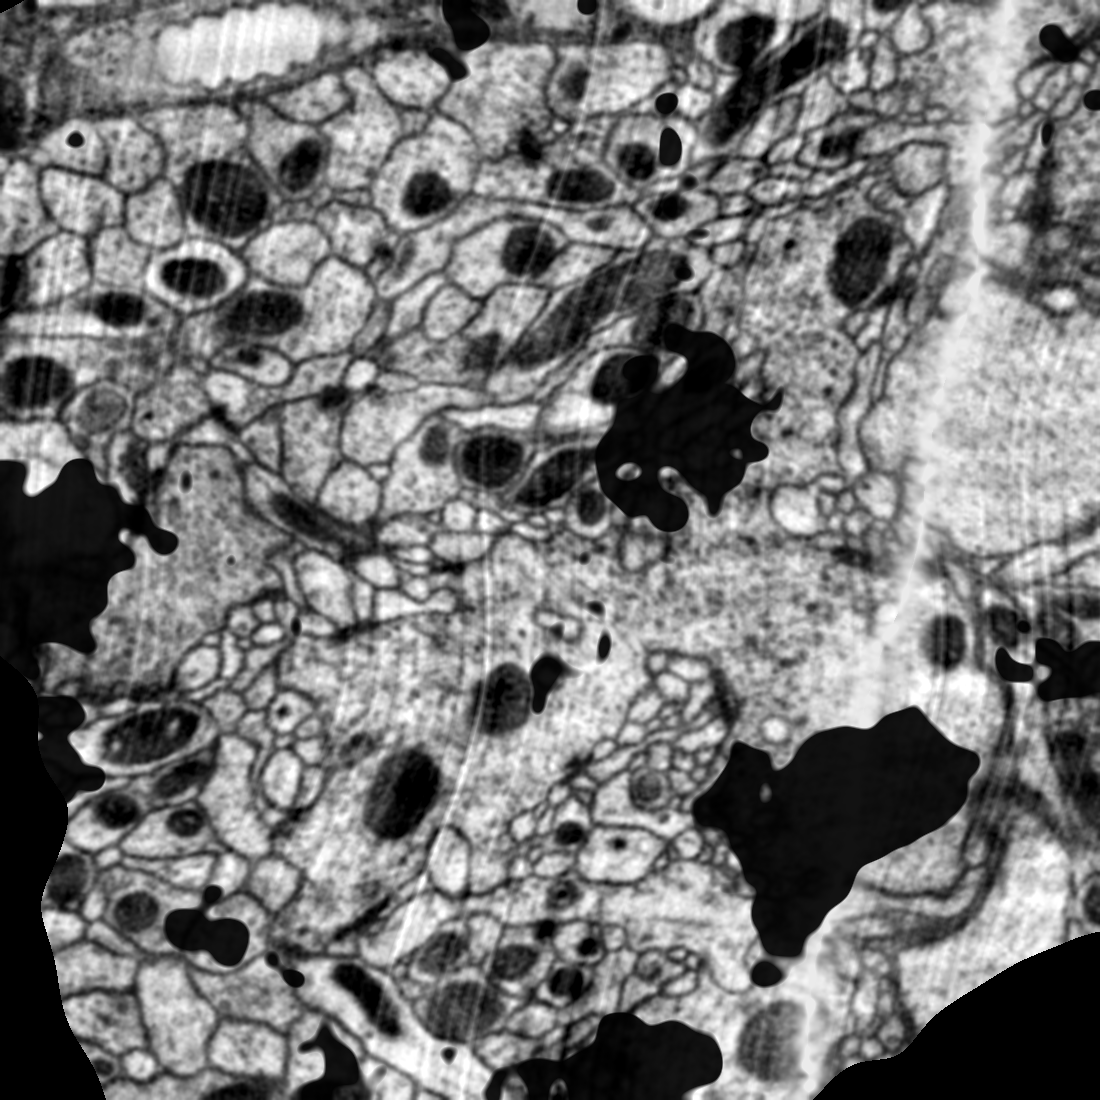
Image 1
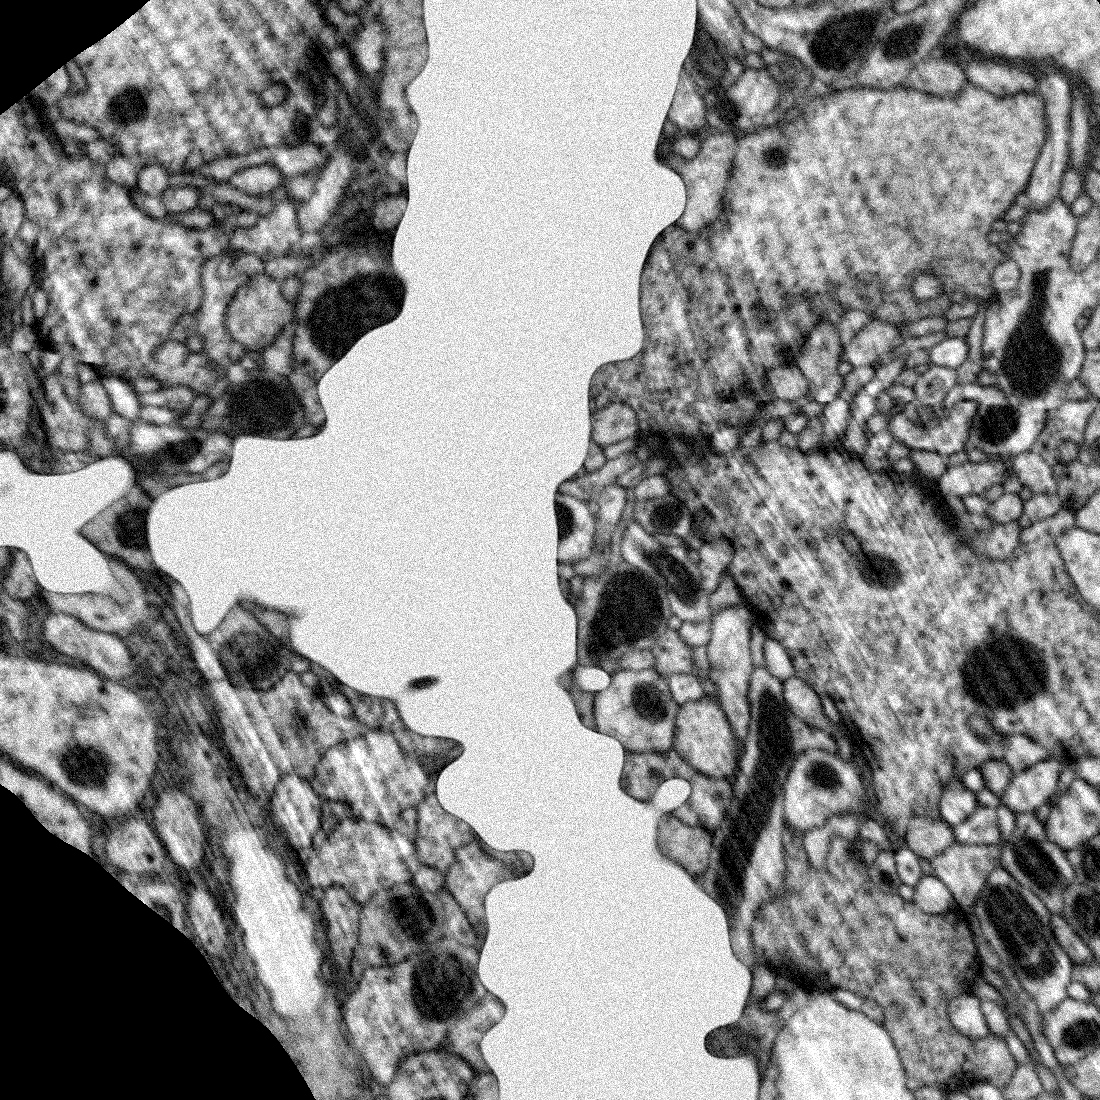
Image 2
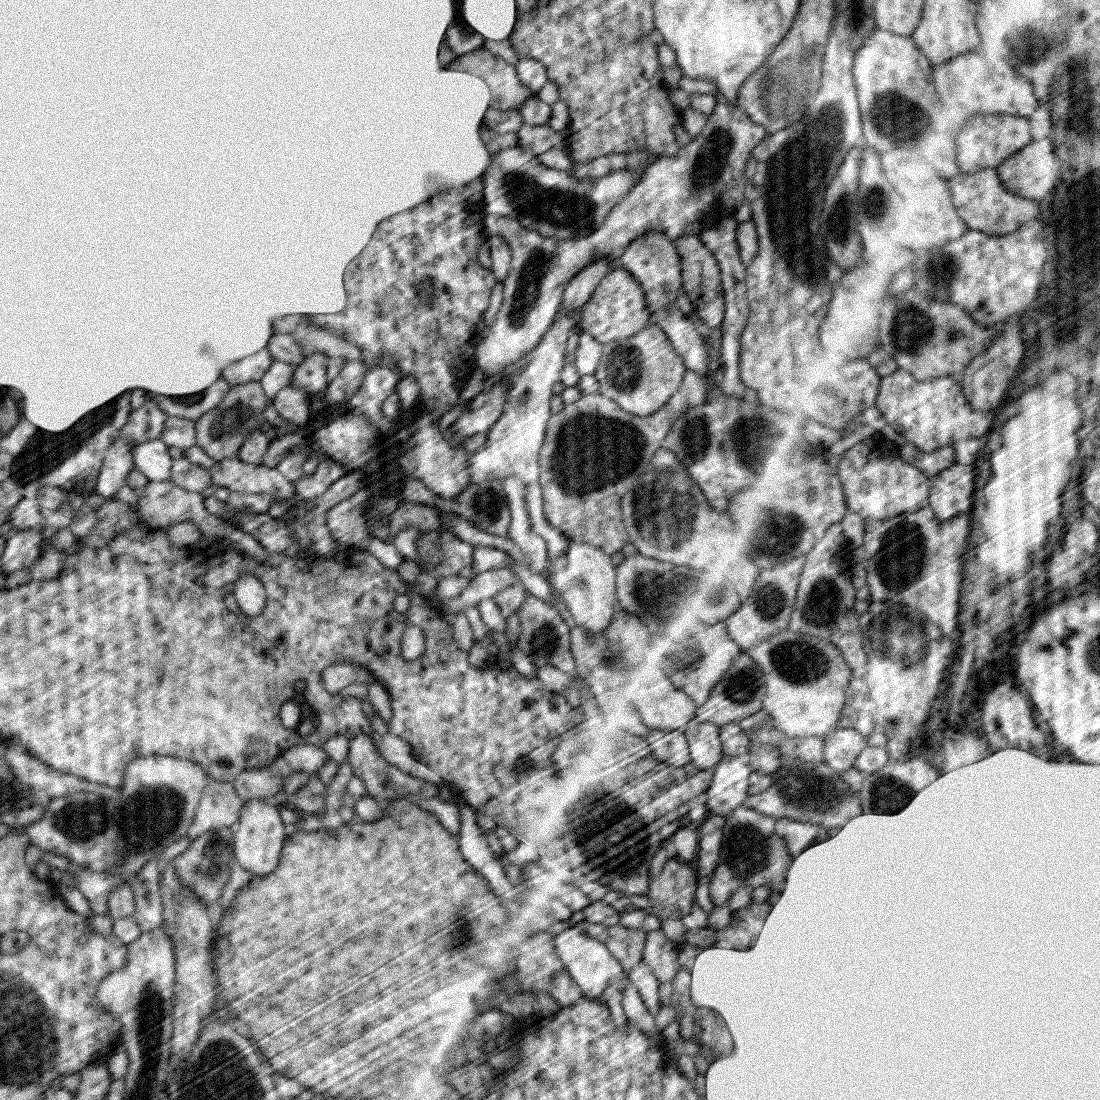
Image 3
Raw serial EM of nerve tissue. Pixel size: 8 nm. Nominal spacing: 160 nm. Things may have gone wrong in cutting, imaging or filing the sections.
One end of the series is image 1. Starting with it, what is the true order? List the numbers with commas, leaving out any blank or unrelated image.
1, 2, 3

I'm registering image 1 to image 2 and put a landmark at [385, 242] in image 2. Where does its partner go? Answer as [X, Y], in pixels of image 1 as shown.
[895, 299]

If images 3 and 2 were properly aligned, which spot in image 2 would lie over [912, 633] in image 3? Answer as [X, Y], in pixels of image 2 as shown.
[245, 668]

